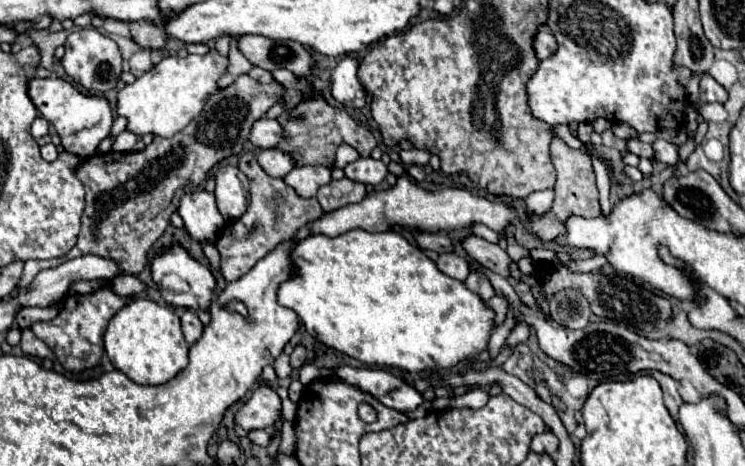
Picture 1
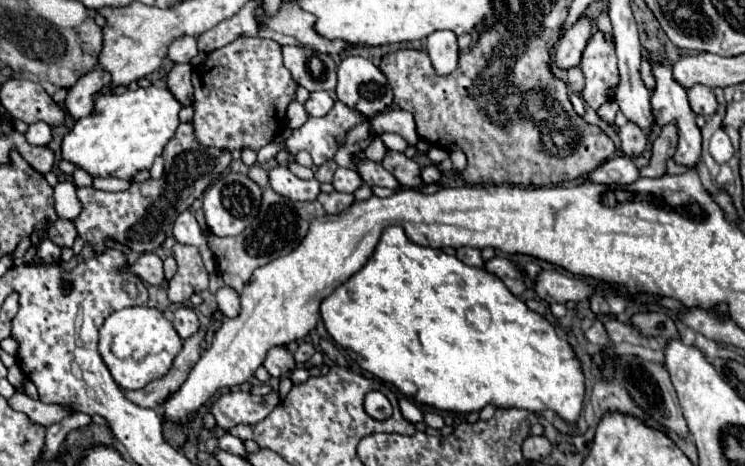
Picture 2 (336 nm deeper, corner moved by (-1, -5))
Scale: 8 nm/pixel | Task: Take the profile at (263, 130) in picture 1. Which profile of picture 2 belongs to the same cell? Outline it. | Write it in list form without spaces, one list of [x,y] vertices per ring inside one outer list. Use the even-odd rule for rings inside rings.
[[[335,101],[333,109],[325,117],[309,117],[305,125],[295,129],[285,139],[285,149],[289,155],[307,151],[315,165],[321,165],[335,157],[337,149],[345,143],[345,133],[363,121],[361,113]]]

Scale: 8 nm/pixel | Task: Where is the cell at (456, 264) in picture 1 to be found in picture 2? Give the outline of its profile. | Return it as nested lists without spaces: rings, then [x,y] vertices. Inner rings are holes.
[[[461,247],[457,249],[457,259],[461,259],[469,267],[483,267],[485,261],[481,259],[481,251],[473,247]]]

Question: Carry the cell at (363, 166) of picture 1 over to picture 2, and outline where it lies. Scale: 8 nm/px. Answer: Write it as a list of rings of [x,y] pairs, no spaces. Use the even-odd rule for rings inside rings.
[[[339,167],[339,169],[335,171],[333,187],[335,187],[337,191],[341,191],[341,193],[355,193],[361,185],[363,185],[363,181],[361,181],[361,177],[357,175],[357,171],[353,171],[353,169],[343,169],[343,167]]]

